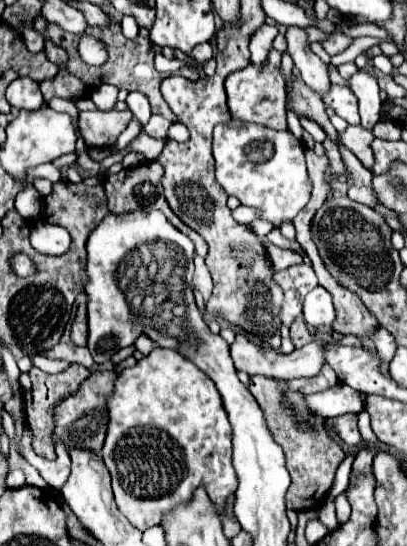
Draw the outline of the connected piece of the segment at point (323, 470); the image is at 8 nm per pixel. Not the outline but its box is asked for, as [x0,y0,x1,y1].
[250,376,344,510]

